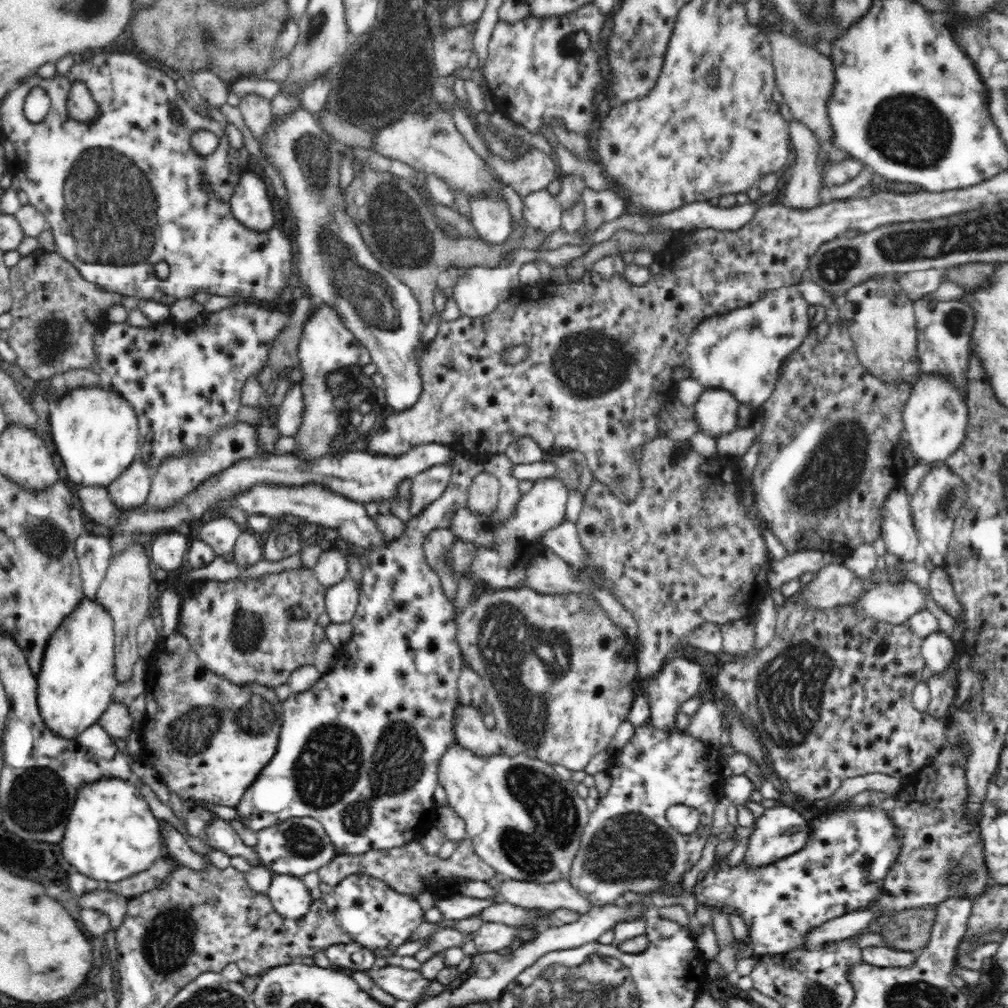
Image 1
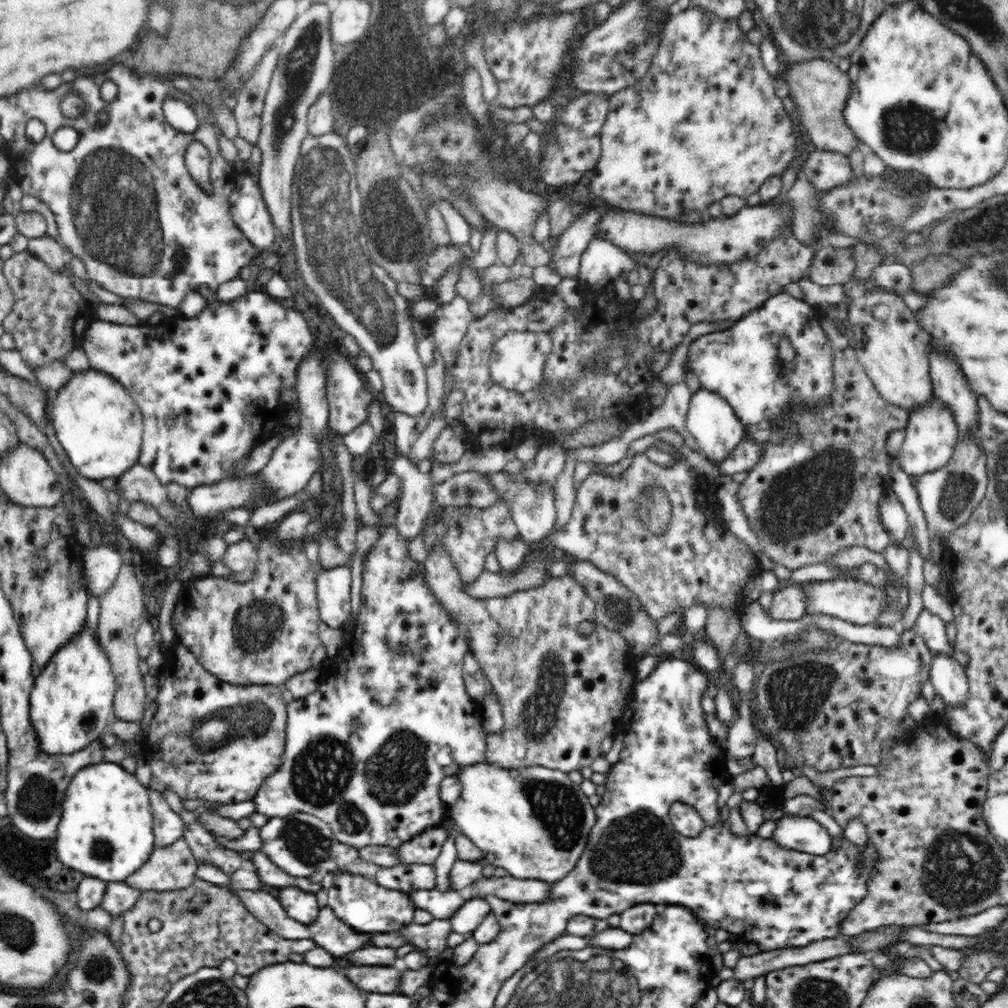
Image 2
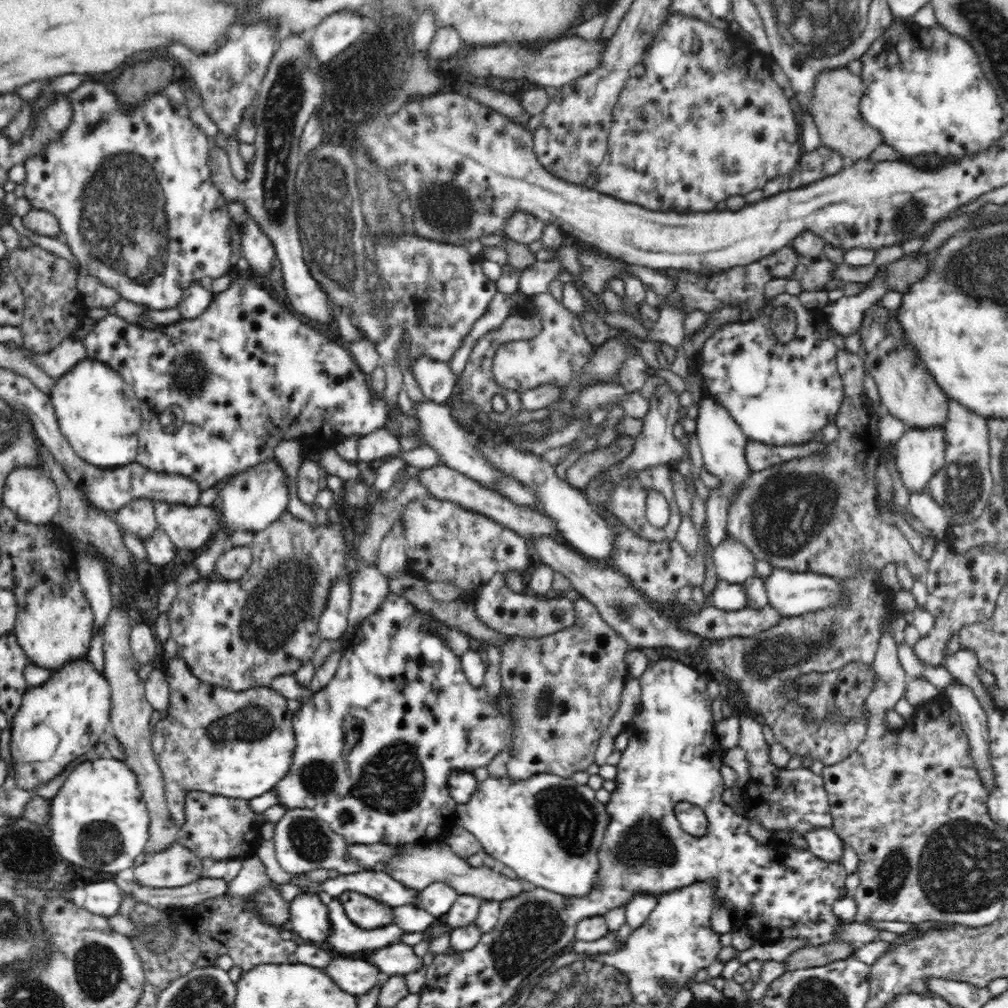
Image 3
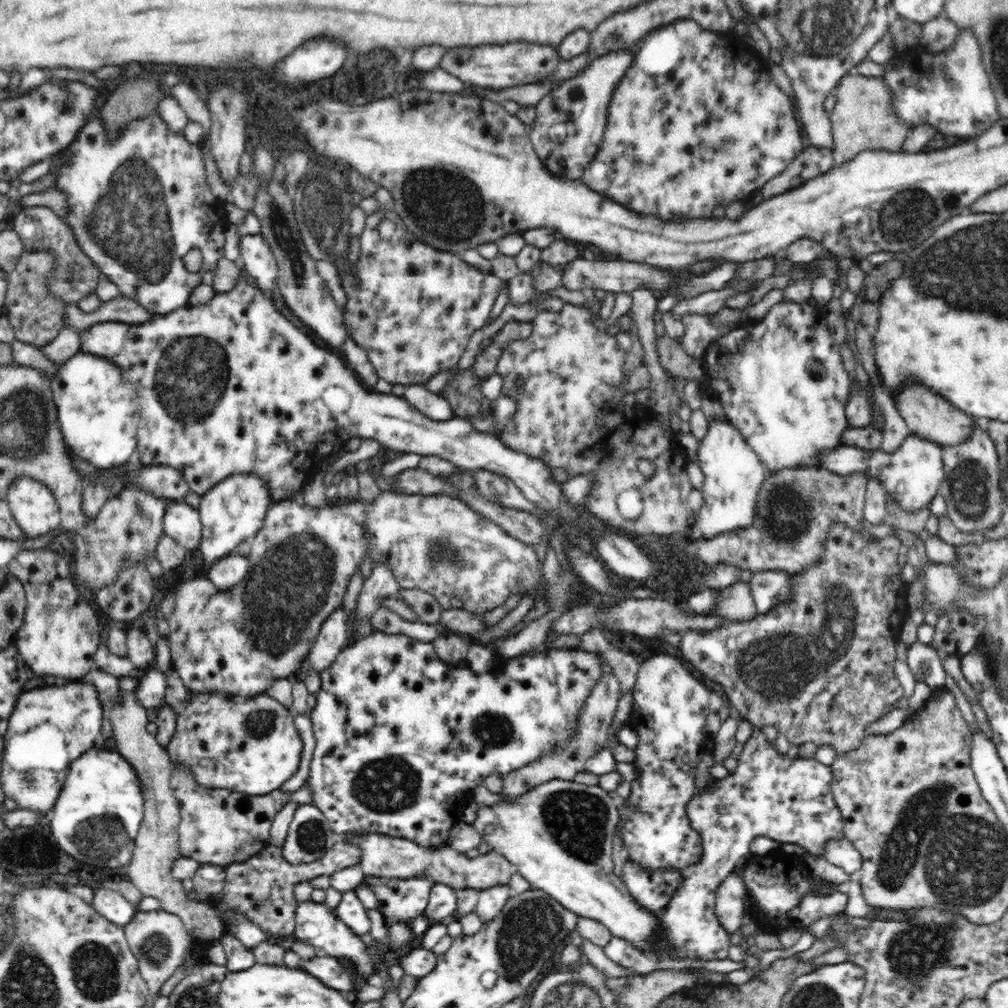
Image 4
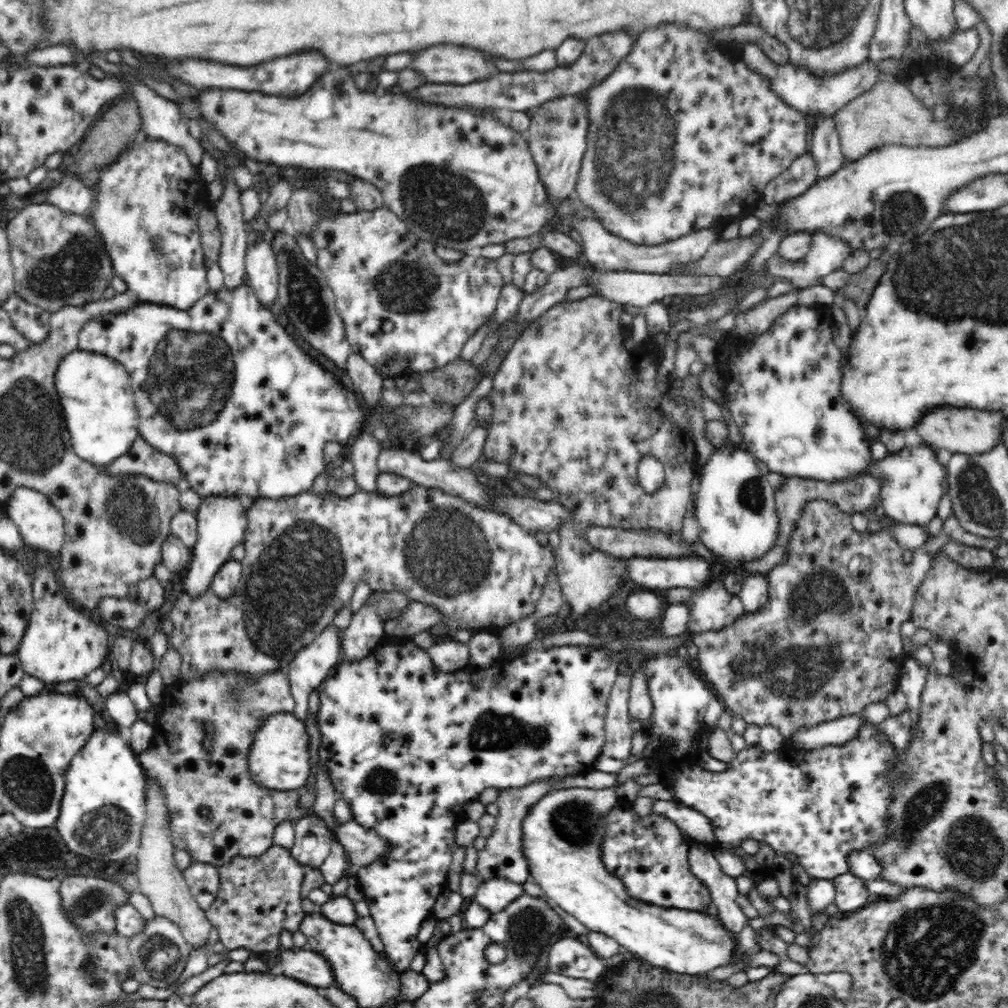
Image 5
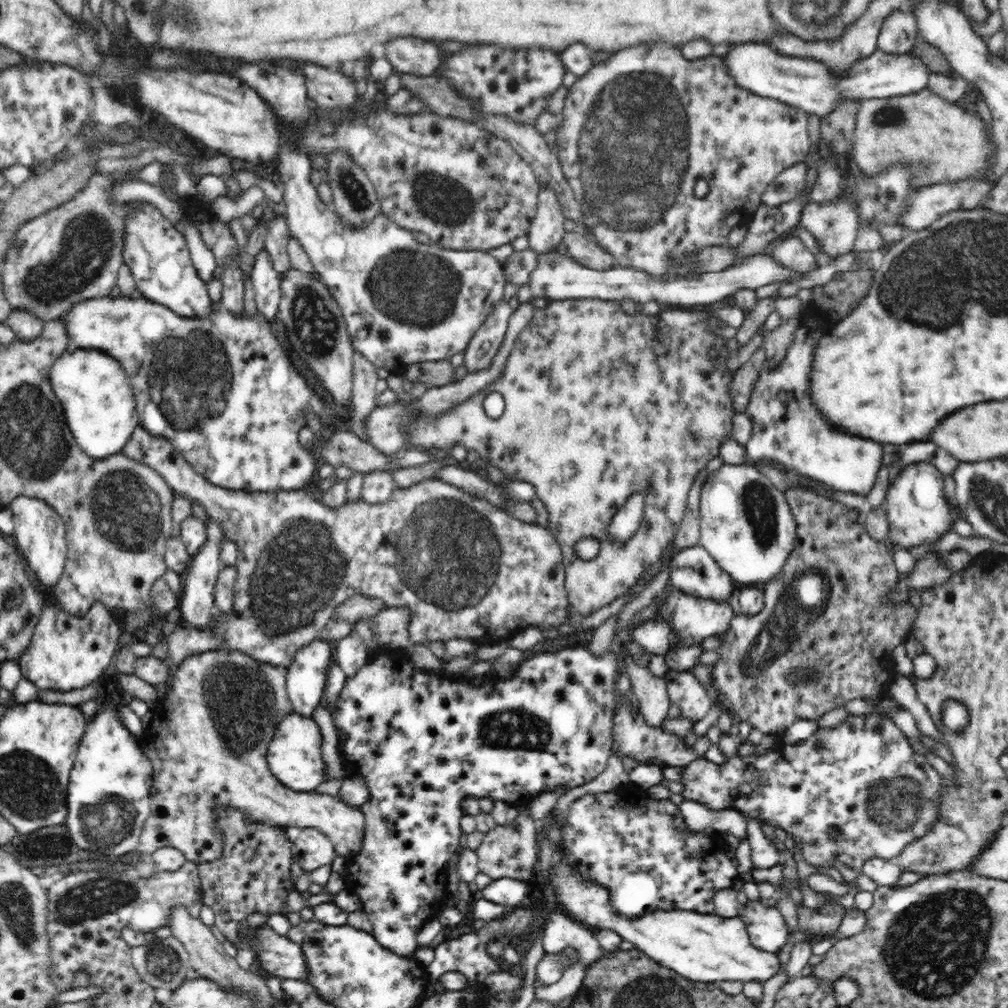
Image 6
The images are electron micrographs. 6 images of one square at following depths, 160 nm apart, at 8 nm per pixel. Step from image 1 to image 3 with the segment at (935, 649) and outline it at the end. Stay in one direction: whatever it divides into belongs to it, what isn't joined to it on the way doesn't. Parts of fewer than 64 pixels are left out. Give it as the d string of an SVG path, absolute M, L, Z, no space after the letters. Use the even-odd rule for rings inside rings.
M956 682L945 688L946 698L951 707L959 712L961 725L968 737L972 760L975 761L976 772L986 791L992 794L995 787L995 774L989 752L989 732L987 716L974 691Z

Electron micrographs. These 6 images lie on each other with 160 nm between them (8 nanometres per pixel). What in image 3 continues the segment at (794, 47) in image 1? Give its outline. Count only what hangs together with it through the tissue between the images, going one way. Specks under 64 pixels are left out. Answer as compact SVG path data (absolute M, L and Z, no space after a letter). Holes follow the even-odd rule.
M838 68L836 70L828 70L828 72L821 72L820 76L817 76L815 89L813 90L812 104L810 104L810 114L814 116L814 122L816 122L816 126L818 126L818 130L820 130L822 146L831 148L838 152L840 156L843 156L844 158L852 158L854 161L860 158L869 158L874 150L881 145L880 140L876 140L876 136L872 136L872 132L868 132L868 128L864 128L864 124L860 124L860 120L856 120L856 104L859 105L860 110L860 102L862 98L864 98L864 81L862 81L862 76L852 74L852 72L849 72L847 68Z

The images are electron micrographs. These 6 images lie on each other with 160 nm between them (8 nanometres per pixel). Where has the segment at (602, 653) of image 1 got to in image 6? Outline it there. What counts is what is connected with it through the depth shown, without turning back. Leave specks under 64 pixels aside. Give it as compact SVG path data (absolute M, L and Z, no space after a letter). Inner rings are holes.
M518 811L514 824L497 825L483 836L481 844L474 851L477 854L478 872L488 874L493 880L511 878L521 881L532 876L539 850L534 821L524 811Z

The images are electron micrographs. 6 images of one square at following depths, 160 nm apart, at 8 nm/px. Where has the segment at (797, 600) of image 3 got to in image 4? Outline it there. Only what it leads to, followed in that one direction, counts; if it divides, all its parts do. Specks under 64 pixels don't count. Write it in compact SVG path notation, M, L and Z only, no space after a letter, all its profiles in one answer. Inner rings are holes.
M762 571L754 573L751 581L752 599L758 615L766 614L791 594L791 576L784 571Z

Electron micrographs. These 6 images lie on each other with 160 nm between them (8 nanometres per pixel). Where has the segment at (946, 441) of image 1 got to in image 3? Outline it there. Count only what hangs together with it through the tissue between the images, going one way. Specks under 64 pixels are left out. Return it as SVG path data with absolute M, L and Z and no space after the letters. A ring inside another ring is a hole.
M932 427L930 429L910 428L895 444L895 465L900 474L902 485L912 493L928 492L929 480L940 472L945 465L944 429Z

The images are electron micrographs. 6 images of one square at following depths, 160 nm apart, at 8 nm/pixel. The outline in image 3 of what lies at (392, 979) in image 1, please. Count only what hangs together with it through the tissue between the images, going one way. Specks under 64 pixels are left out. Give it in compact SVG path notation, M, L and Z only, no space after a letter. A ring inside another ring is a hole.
M335 955L322 970L340 987L353 996L365 995L376 984L382 972L372 962Z

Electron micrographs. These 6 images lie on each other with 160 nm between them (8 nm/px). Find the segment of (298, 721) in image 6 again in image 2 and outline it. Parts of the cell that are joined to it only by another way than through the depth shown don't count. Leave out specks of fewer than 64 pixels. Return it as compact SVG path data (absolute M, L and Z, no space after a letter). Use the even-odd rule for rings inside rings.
M187 646L170 648L168 672L160 672L157 677L158 710L149 722L146 731L145 753L153 764L154 776L149 786L163 794L165 790L174 791L180 798L192 800L196 798L226 804L242 804L256 798L257 790L265 780L280 767L285 751L285 728L287 727L287 702L283 697L283 685L233 685L223 681L198 664L195 656ZM204 716L213 717L213 741L210 752L202 752L190 735L195 722Z

